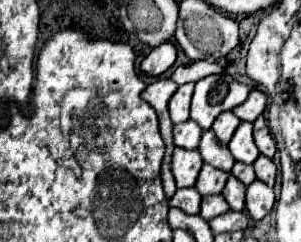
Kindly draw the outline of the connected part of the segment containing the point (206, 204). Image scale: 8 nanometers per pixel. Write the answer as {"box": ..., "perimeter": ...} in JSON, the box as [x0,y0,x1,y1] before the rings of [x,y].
{"box":[200,195,228,221],"perimeter":[[[208,195],[208,197],[202,197],[202,209],[200,209],[200,215],[208,221],[212,217],[218,217],[222,215],[224,211],[228,211],[228,203],[222,195]]]}

